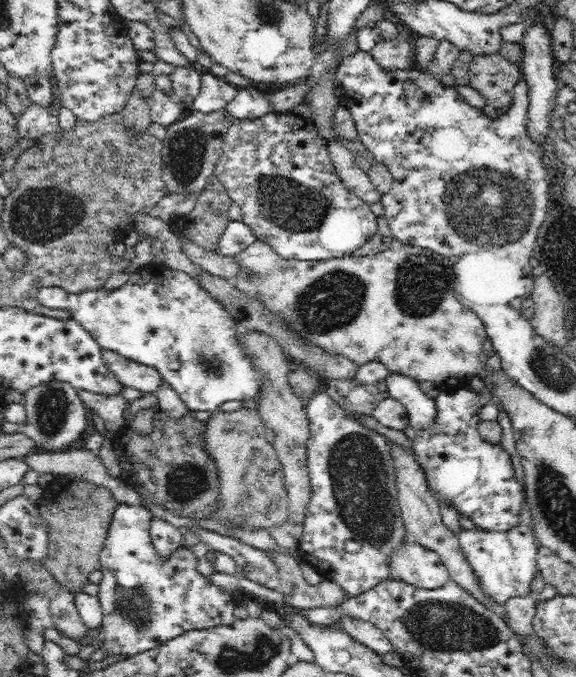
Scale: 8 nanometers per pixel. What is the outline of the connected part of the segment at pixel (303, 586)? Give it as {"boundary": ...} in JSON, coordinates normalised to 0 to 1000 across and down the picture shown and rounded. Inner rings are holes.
{"boundary":[[[467,815],[483,838],[488,852],[493,889],[512,901],[556,898],[587,898],[599,885],[597,871],[582,860],[559,855],[556,863],[535,863],[526,854],[519,830],[497,815]]]}

